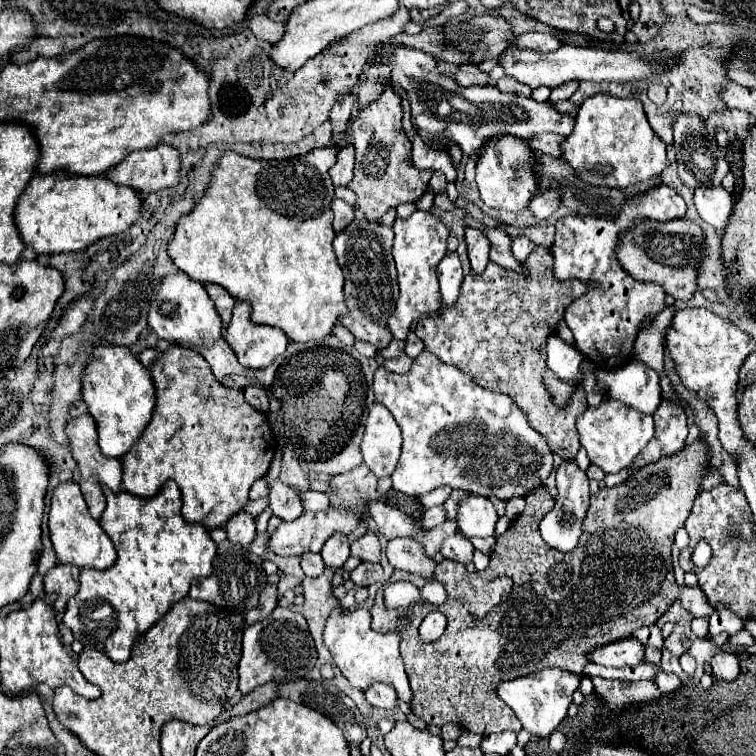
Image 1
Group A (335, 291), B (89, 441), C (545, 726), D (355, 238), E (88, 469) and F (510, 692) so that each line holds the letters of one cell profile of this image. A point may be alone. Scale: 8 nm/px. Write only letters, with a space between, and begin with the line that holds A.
A
B E
C F
D

